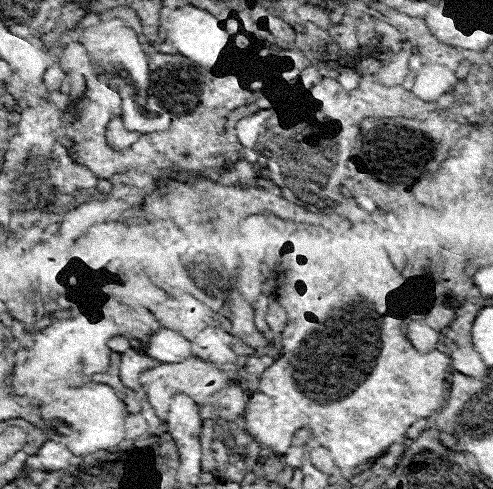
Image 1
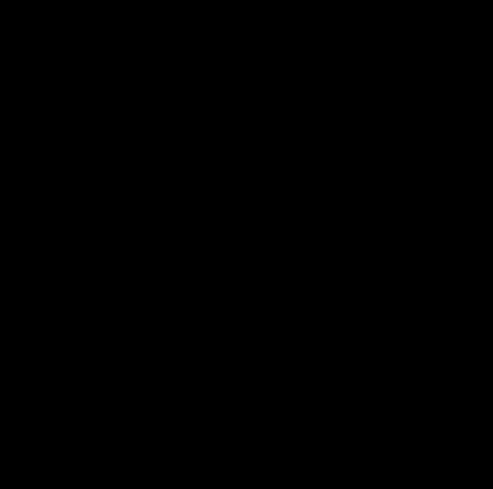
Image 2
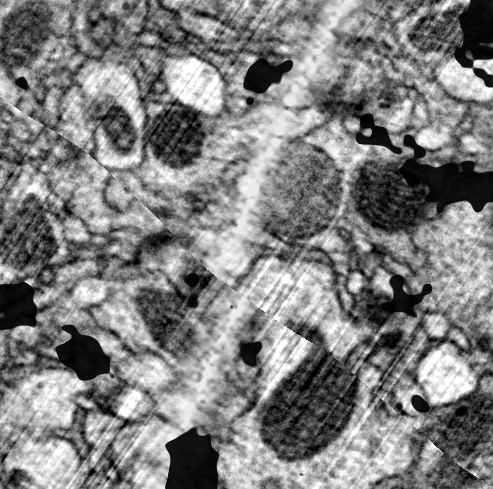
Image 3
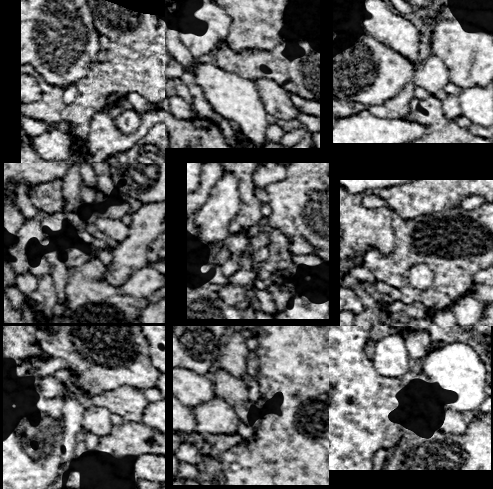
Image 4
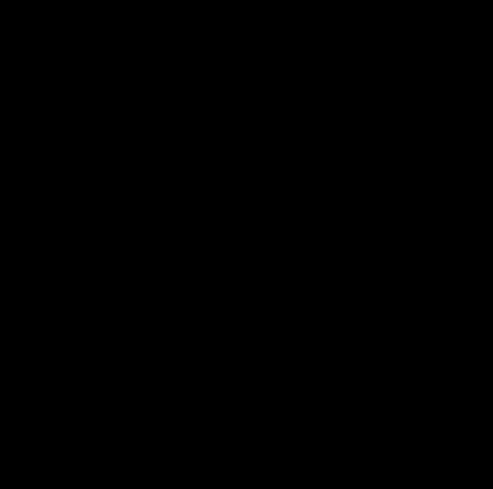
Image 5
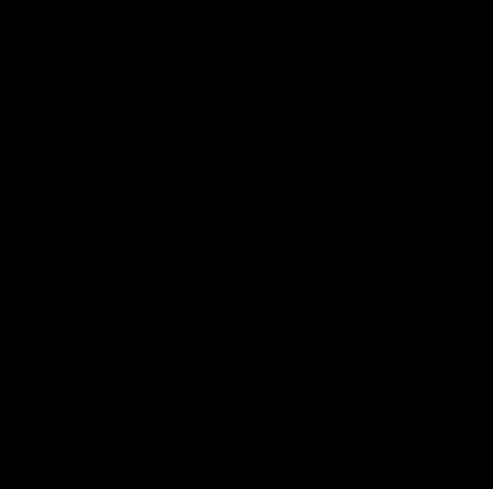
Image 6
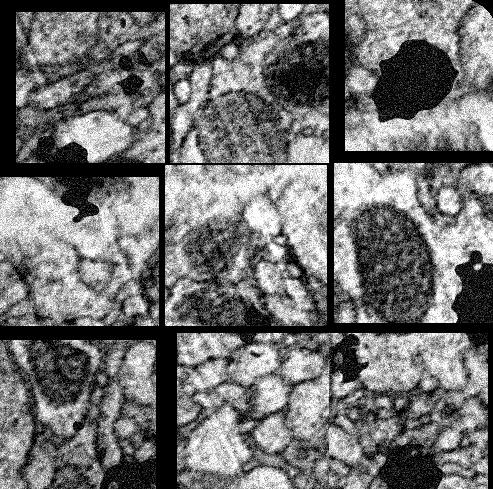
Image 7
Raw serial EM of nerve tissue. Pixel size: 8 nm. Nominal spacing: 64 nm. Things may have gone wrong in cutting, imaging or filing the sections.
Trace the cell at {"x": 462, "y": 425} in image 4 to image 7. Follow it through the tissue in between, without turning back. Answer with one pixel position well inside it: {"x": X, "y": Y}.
{"x": 484, "y": 179}

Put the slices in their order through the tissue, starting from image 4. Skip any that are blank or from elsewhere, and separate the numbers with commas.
4, 1, 3, 7

